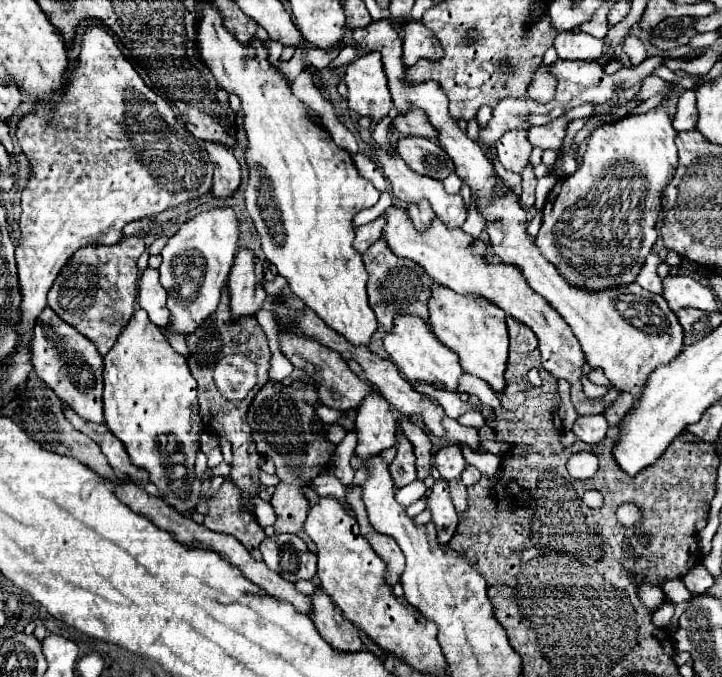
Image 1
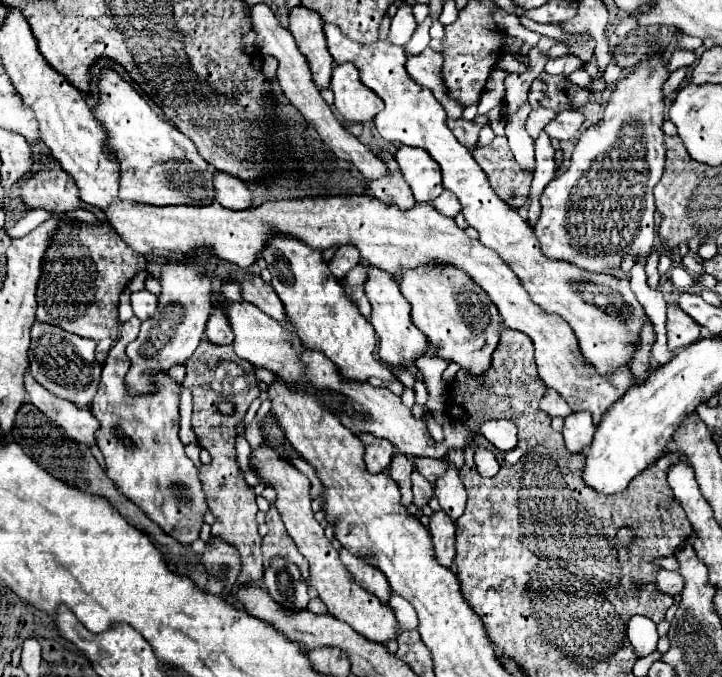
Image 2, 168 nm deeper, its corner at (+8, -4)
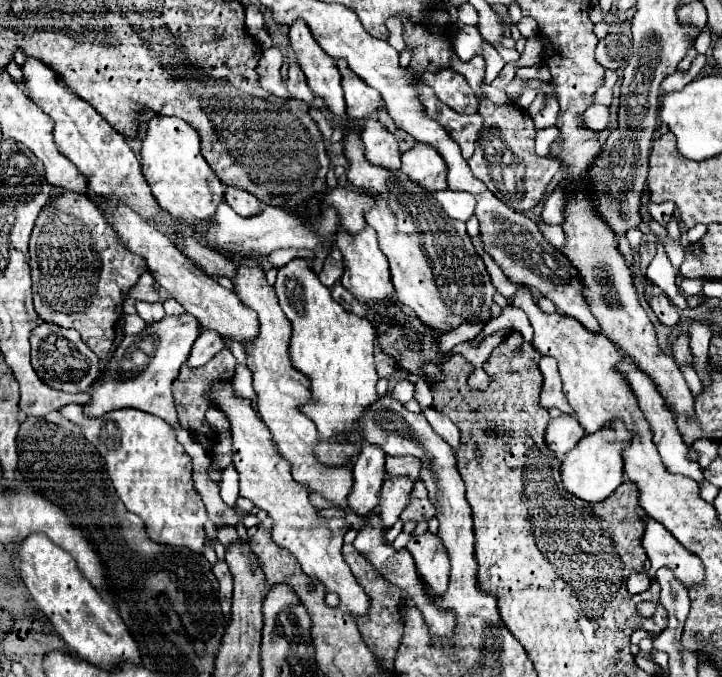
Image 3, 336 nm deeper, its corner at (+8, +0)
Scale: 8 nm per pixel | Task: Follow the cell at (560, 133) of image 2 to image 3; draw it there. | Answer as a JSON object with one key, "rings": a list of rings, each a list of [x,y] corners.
{"rings":[[[592,104],[590,108],[586,108],[586,112],[582,114],[582,120],[586,124],[588,130],[604,130],[610,120],[608,120],[608,108],[600,106],[600,104]]]}

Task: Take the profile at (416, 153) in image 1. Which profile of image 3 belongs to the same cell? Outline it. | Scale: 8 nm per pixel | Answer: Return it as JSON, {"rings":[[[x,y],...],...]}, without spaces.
{"rings":[[[416,144],[414,148],[402,152],[402,172],[428,192],[448,188],[446,164],[442,164],[438,152],[426,144]]]}

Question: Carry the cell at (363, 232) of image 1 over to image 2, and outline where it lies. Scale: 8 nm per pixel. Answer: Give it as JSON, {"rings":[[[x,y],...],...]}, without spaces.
{"rings":[[[352,244],[344,246],[344,248],[338,248],[338,252],[332,256],[330,260],[330,272],[334,274],[334,278],[344,278],[356,264],[360,262],[360,252],[358,248],[354,248]]]}

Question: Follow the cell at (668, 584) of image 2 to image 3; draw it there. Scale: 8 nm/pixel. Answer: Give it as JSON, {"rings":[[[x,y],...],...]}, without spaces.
{"rings":[[[638,570],[638,572],[632,572],[632,574],[628,576],[626,586],[628,586],[628,592],[630,592],[630,594],[640,594],[640,592],[648,590],[652,582],[654,582],[654,580],[648,576],[648,570]]]}

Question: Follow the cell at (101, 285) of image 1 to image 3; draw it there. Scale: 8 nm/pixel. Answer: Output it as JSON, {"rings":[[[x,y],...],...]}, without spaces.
{"rings":[[[64,192],[52,204],[46,204],[36,218],[36,226],[30,236],[30,268],[34,308],[38,316],[44,322],[78,330],[82,340],[98,354],[98,358],[108,360],[116,338],[116,324],[122,316],[122,300],[146,270],[146,260],[132,254],[118,242],[118,236],[104,220],[104,214],[98,212],[98,208],[84,194]]]}

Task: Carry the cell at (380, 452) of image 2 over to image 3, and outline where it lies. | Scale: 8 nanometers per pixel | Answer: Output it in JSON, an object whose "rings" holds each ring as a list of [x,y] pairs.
{"rings":[[[362,442],[352,472],[354,486],[350,494],[350,508],[364,516],[378,506],[378,492],[386,478],[386,452],[374,444]]]}

